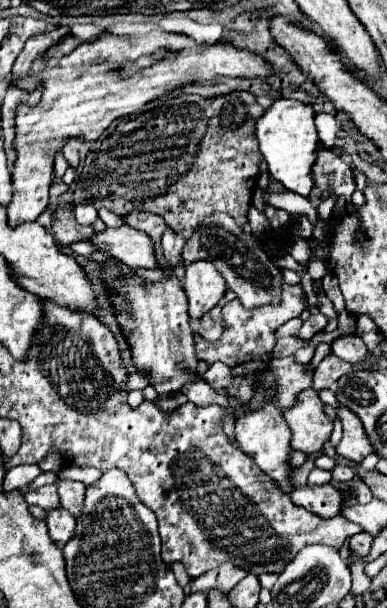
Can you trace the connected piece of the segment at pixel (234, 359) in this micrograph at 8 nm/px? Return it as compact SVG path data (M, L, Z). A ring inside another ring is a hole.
M284 283L284 291L282 291L282 301L278 305L266 305L260 309L244 309L238 299L226 303L222 307L222 315L224 315L224 323L226 323L226 331L220 337L220 341L210 343L210 341L196 341L196 353L198 359L204 359L206 363L214 363L214 361L222 361L226 365L230 365L234 369L234 375L252 375L254 379L236 379L226 391L234 397L240 399L240 403L248 403L254 389L258 389L262 383L272 387L274 379L270 375L270 351L274 347L274 329L282 323L286 323L288 319L300 317L304 309L304 291L300 285L286 285Z

